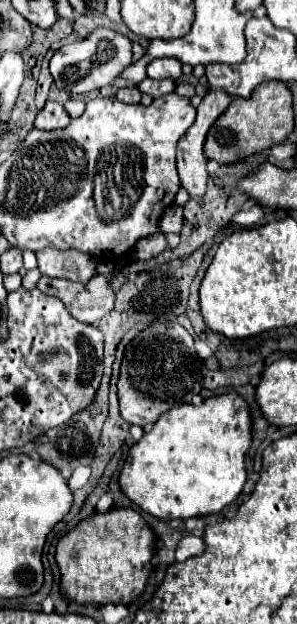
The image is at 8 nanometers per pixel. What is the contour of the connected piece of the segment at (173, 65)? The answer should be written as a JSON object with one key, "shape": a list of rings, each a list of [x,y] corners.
{"shape":[[[156,59],[148,63],[146,73],[150,79],[180,79],[182,77],[182,65],[176,59]]]}

